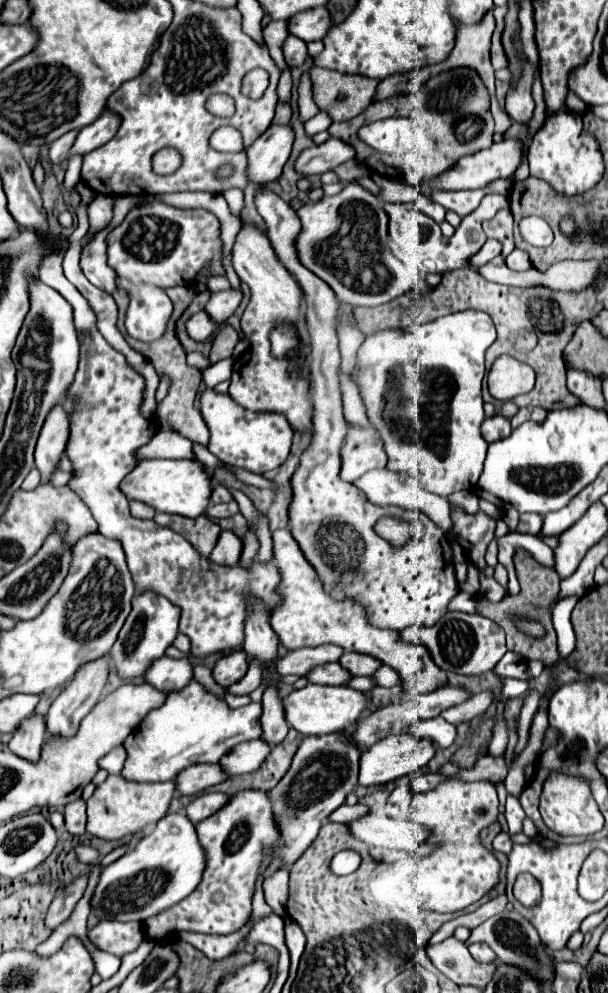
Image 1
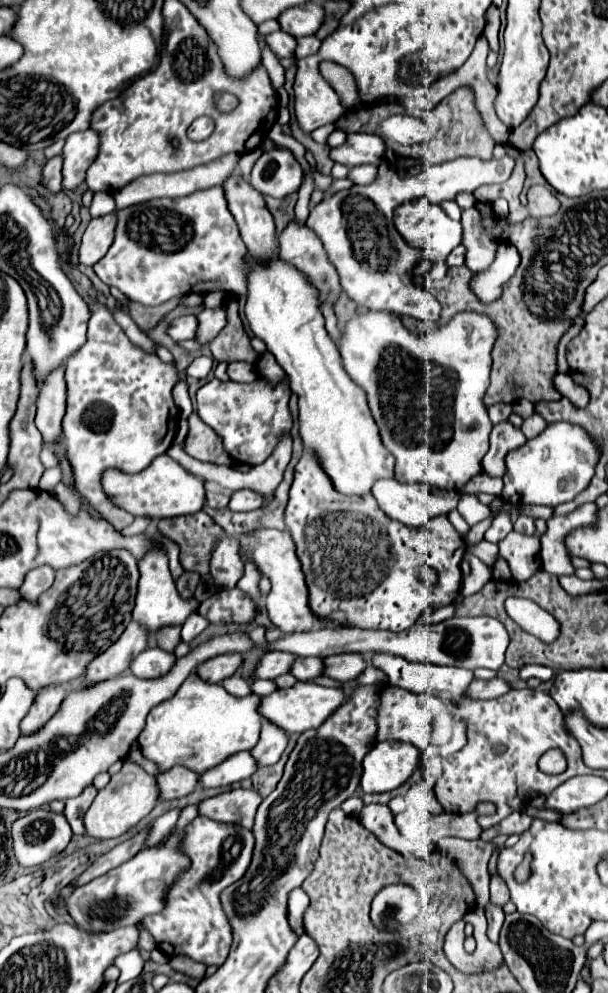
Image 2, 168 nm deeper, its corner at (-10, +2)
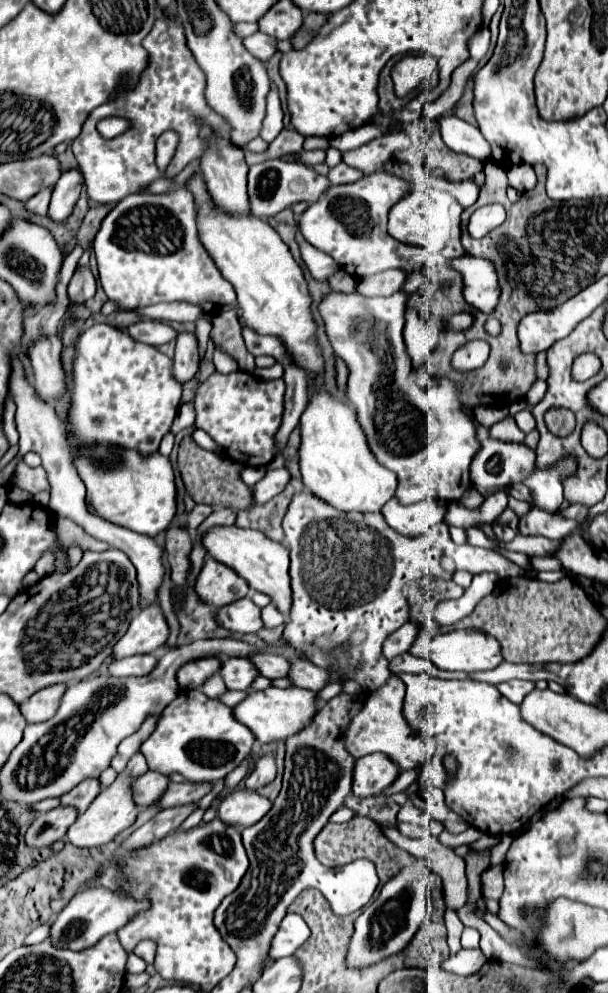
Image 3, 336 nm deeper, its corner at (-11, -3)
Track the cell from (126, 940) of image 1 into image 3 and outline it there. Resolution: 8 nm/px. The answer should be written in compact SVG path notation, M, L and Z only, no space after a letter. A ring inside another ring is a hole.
M140 941L134 949L134 953L138 957L142 957L146 963L152 963L154 961L154 951L156 951L156 945L152 941Z

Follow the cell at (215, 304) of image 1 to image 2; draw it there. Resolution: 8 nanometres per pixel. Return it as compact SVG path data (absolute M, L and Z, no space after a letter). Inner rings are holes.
M223 308L201 310L201 312L197 314L195 342L199 342L199 344L211 342L211 340L221 332L223 326L225 326L225 314L223 314Z

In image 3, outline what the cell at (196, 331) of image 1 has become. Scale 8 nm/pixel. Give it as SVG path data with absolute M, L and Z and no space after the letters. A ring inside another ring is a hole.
M140 321L132 327L128 327L128 335L142 343L160 347L164 343L174 341L178 337L178 331L166 323L160 323L160 321Z

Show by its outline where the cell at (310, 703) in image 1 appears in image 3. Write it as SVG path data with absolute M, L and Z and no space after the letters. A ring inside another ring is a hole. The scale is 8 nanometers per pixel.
M268 687L264 691L250 693L242 703L234 707L234 715L240 723L244 723L260 743L278 743L286 741L290 735L300 733L306 725L312 723L312 719L318 713L318 703L316 703L316 693L308 689L298 689L298 687L288 687L288 689L276 689Z

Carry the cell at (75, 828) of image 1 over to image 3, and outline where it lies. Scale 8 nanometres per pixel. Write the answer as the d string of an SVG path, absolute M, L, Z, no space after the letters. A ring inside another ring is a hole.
M84 779L80 785L76 785L70 793L62 797L64 807L76 807L78 815L88 809L88 805L96 799L100 793L100 781L98 779Z

